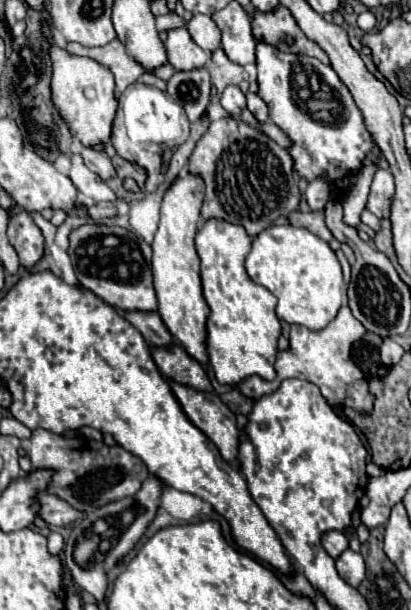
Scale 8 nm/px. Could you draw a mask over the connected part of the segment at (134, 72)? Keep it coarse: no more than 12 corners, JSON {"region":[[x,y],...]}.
{"region":[[120,39],[104,47],[68,43],[72,55],[106,65],[116,77],[118,97],[144,73]]}

